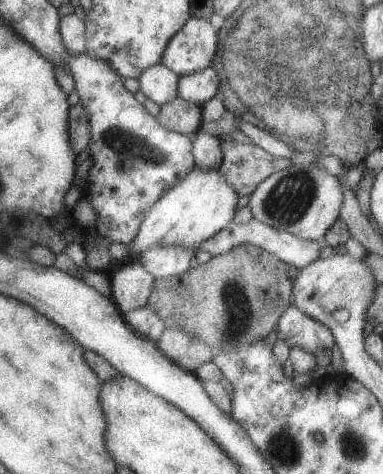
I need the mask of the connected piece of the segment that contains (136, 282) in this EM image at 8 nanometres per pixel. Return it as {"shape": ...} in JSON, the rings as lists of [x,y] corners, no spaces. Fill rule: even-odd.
{"shape":[[[124,262],[116,269],[110,281],[110,297],[122,315],[148,305],[155,279],[141,262]]]}

